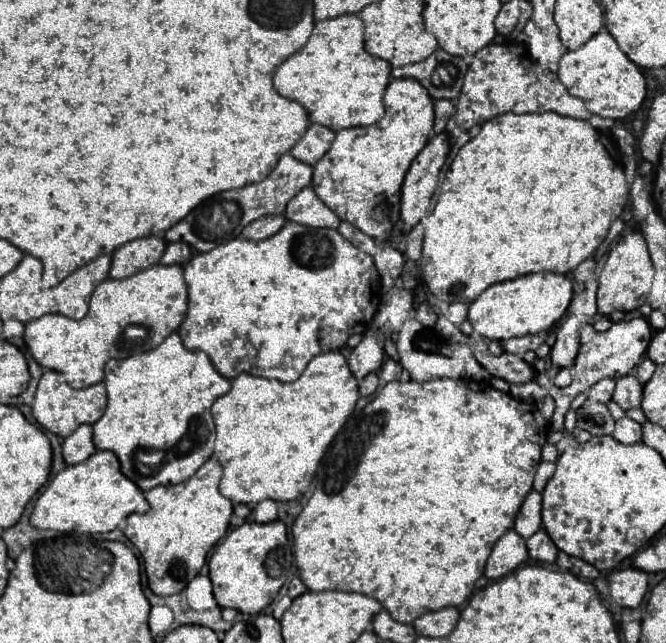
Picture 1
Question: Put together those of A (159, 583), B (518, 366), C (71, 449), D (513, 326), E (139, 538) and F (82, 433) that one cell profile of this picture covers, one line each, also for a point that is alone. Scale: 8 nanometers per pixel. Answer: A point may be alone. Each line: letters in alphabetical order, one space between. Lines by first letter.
A E
B
C F
D

